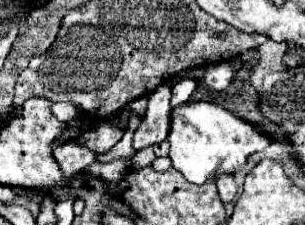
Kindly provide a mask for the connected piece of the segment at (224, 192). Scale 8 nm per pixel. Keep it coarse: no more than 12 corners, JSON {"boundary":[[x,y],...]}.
{"boundary":[[231,176],[215,180],[223,204],[235,200],[237,186]]}

